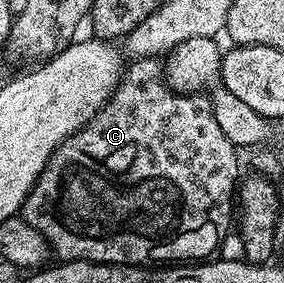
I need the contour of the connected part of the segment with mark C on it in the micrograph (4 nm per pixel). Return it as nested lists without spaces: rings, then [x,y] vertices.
[[[160,58],[133,59],[124,68],[121,82],[108,103],[102,107],[87,126],[81,127],[74,135],[69,135],[55,149],[55,153],[47,161],[43,173],[35,181],[31,193],[25,198],[23,218],[30,223],[49,243],[49,250],[58,260],[68,261],[82,259],[92,263],[135,263],[149,265],[152,259],[169,259],[165,261],[205,261],[214,254],[213,251],[221,243],[225,230],[229,227],[229,218],[235,215],[235,192],[239,187],[237,175],[238,148],[227,141],[223,129],[219,129],[219,121],[215,121],[213,101],[208,94],[181,95],[165,84],[165,73]]]

